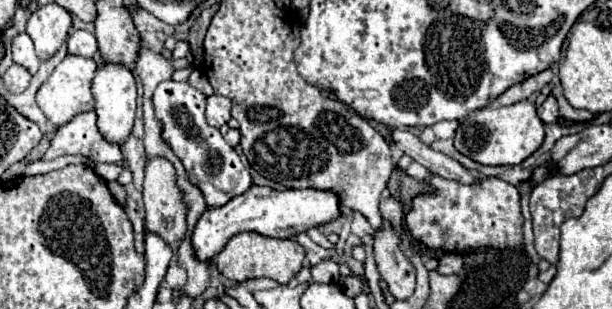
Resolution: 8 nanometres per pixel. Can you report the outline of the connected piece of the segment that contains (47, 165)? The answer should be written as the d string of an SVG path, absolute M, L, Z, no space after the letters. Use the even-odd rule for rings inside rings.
M60 156L56 160L36 160L36 162L30 162L26 168L24 168L24 174L26 176L38 176L38 174L46 174L46 172L52 172L52 170L58 170L58 168L64 168L68 164L88 164L88 158L84 156Z

